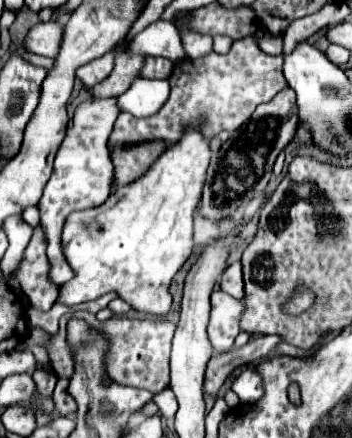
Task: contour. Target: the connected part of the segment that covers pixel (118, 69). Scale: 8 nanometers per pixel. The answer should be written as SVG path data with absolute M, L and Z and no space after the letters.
M122 43L114 49L116 51L116 67L114 67L114 71L102 83L92 87L92 95L98 97L98 99L122 95L132 85L138 71L142 69L144 57L142 55L130 55L128 49L124 49L124 47L120 49L120 47L122 47Z

